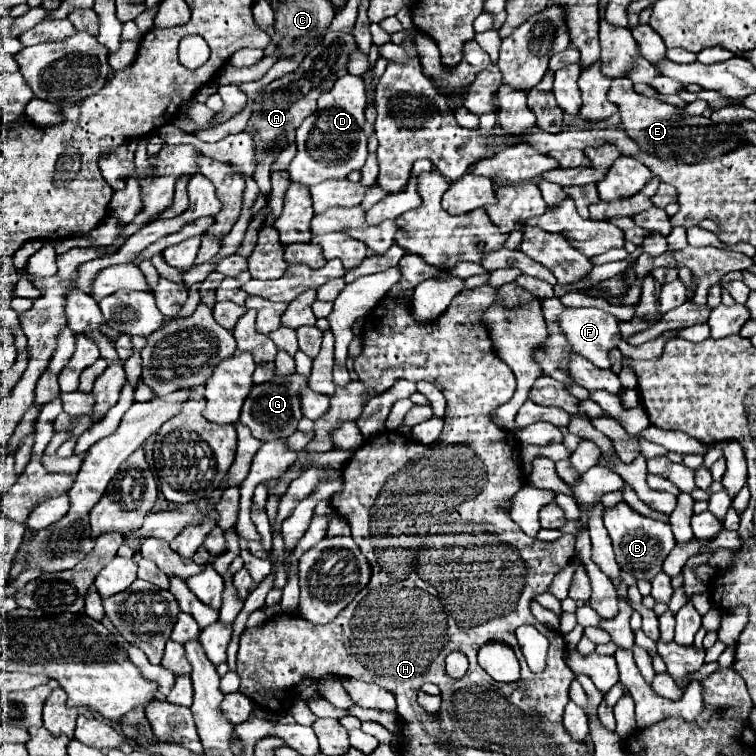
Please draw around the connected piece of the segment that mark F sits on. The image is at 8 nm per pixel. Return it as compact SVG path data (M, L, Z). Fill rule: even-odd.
M563 308L559 314L559 328L573 350L599 368L611 368L607 352L617 346L619 324L617 318L599 308Z

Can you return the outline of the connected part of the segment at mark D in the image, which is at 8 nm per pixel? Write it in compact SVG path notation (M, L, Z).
M345 74L337 78L333 88L319 98L315 116L303 120L297 128L297 156L289 164L293 182L313 186L323 180L343 180L351 170L359 170L367 158L365 124L365 82L361 76Z

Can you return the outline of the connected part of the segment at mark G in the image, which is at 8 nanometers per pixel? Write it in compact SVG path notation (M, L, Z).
M291 374L285 376L283 380L271 380L265 384L255 384L249 392L249 396L245 398L243 410L241 410L241 422L245 426L251 428L253 436L269 442L269 440L279 440L279 438L287 438L293 432L297 432L297 424L303 418L303 410L301 410L301 402L299 402L299 392L307 388L307 378L301 374Z

